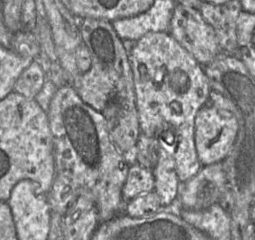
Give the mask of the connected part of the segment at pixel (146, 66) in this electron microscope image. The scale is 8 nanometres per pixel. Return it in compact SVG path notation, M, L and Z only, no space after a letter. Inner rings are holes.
M150 32L134 42L129 51L136 107L140 133L155 139L160 147L160 135L172 130L174 142L162 139L166 144L175 144L173 157L176 174L181 183L194 177L202 168L194 141L195 117L207 102L211 91L203 66L184 49L169 32ZM182 71L187 76L187 83L173 82L171 74Z

